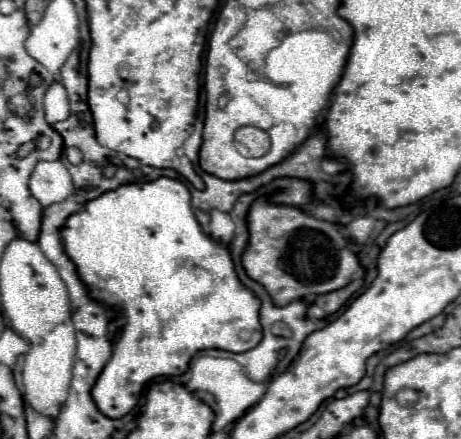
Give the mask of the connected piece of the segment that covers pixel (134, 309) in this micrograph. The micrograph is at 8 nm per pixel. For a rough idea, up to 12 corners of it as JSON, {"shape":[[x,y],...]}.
{"shape":[[162,176],[60,228],[126,318],[92,388],[108,418],[196,352],[262,340],[258,298]]}

